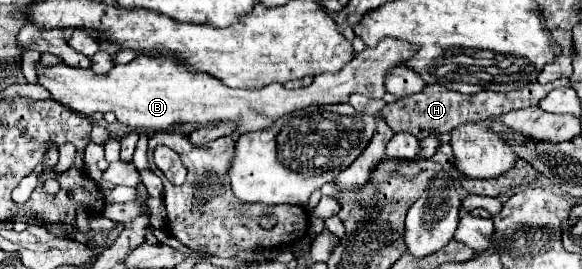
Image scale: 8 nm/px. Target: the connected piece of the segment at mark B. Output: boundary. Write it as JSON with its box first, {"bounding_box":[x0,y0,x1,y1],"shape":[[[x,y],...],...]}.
{"bounding_box":[38,37,416,133],"shape":[[[384,37],[380,39],[374,47],[366,47],[362,53],[358,53],[352,63],[348,63],[342,71],[338,73],[322,73],[316,75],[314,81],[308,87],[300,89],[286,89],[282,83],[266,85],[264,89],[232,89],[224,85],[220,79],[200,73],[198,69],[188,69],[180,59],[176,57],[164,57],[164,55],[138,55],[126,65],[116,65],[110,73],[106,75],[96,75],[92,69],[74,69],[64,63],[40,69],[38,65],[38,83],[46,87],[52,93],[52,99],[70,107],[76,113],[82,115],[92,115],[96,111],[106,113],[112,111],[116,119],[126,125],[132,131],[166,131],[174,125],[206,125],[206,123],[236,123],[236,133],[248,133],[256,129],[268,129],[276,119],[280,119],[286,113],[292,113],[296,109],[306,109],[312,105],[330,105],[330,103],[348,103],[352,93],[362,93],[370,99],[382,99],[384,97],[384,77],[388,75],[390,67],[404,65],[410,57],[416,55],[414,45],[406,45],[406,41],[394,39],[394,37]]]}

